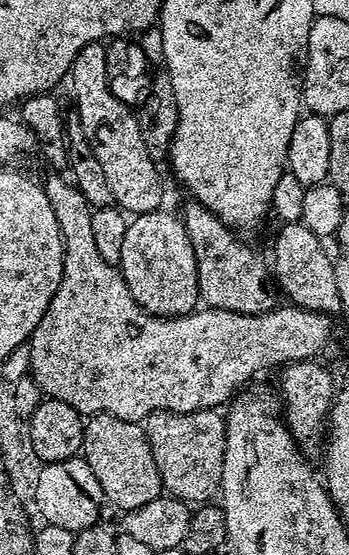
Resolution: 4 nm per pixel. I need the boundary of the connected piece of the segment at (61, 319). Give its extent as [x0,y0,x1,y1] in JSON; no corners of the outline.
[29,176,332,422]

